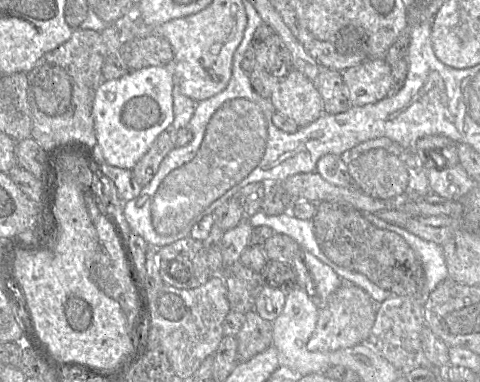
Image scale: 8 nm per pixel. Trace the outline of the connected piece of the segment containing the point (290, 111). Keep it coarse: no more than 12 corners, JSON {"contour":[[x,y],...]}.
{"contour":[[296,69],[273,88],[275,111],[299,127],[316,120],[323,100]]}

